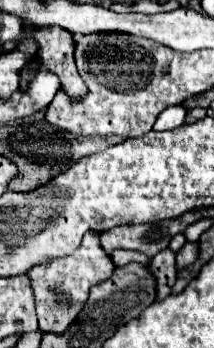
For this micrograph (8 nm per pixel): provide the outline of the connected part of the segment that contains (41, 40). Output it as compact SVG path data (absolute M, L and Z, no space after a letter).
M46 26L26 28L24 34L38 40L40 50L36 54L36 60L40 60L40 64L48 66L60 78L62 90L66 90L66 94L86 94L86 86L82 86L82 78L76 72L74 40L68 30L62 30L58 26Z

